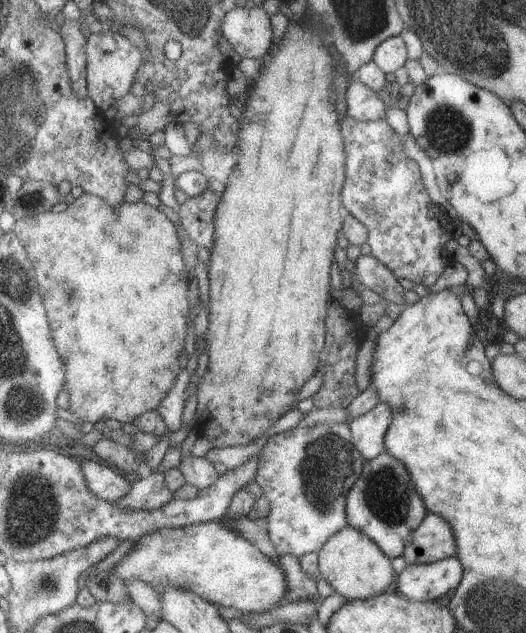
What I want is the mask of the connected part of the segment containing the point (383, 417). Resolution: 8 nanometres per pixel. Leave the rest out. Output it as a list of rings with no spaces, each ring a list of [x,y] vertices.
[[[377,403],[368,413],[350,422],[354,447],[364,462],[375,458],[384,450],[383,439],[389,426],[391,413],[386,403]]]

